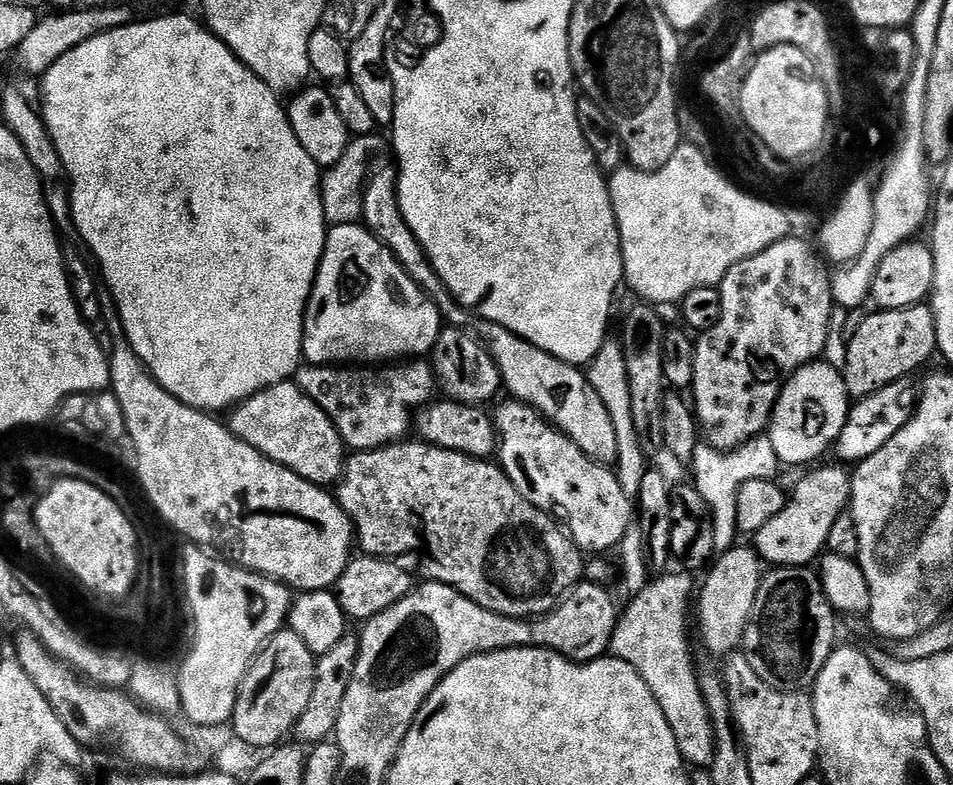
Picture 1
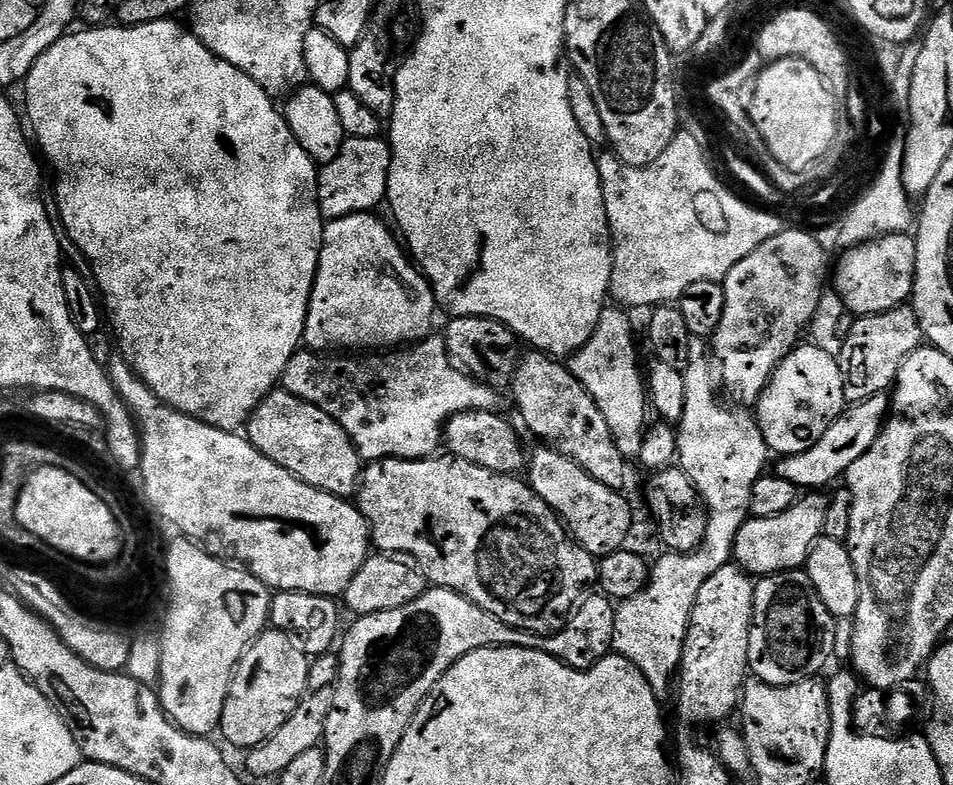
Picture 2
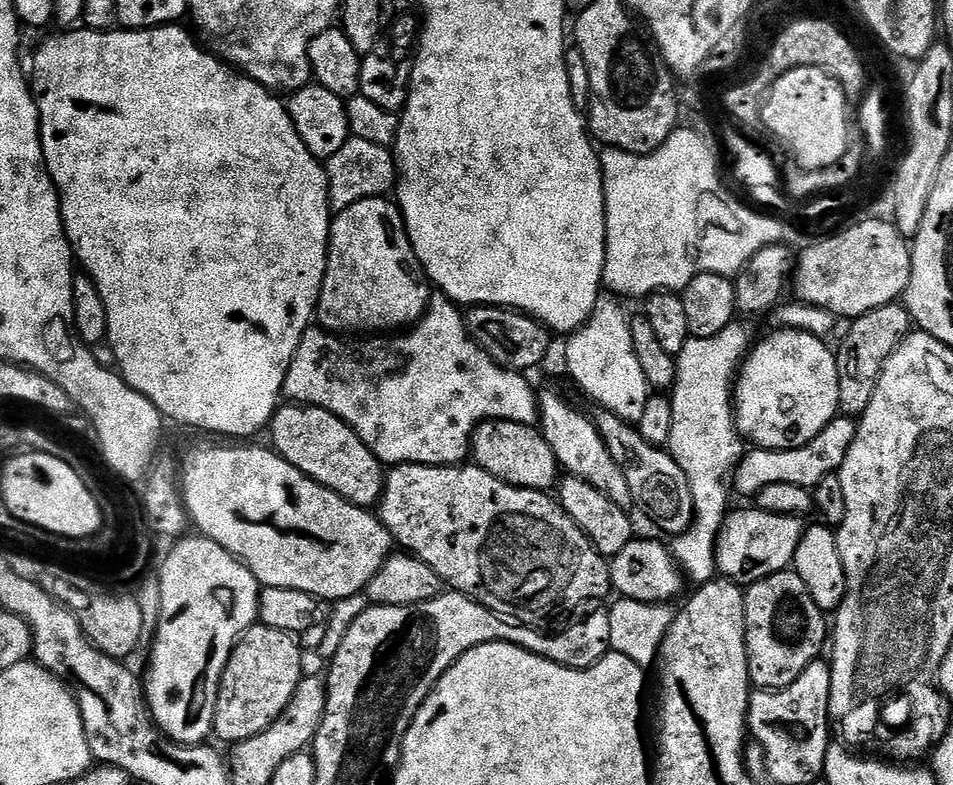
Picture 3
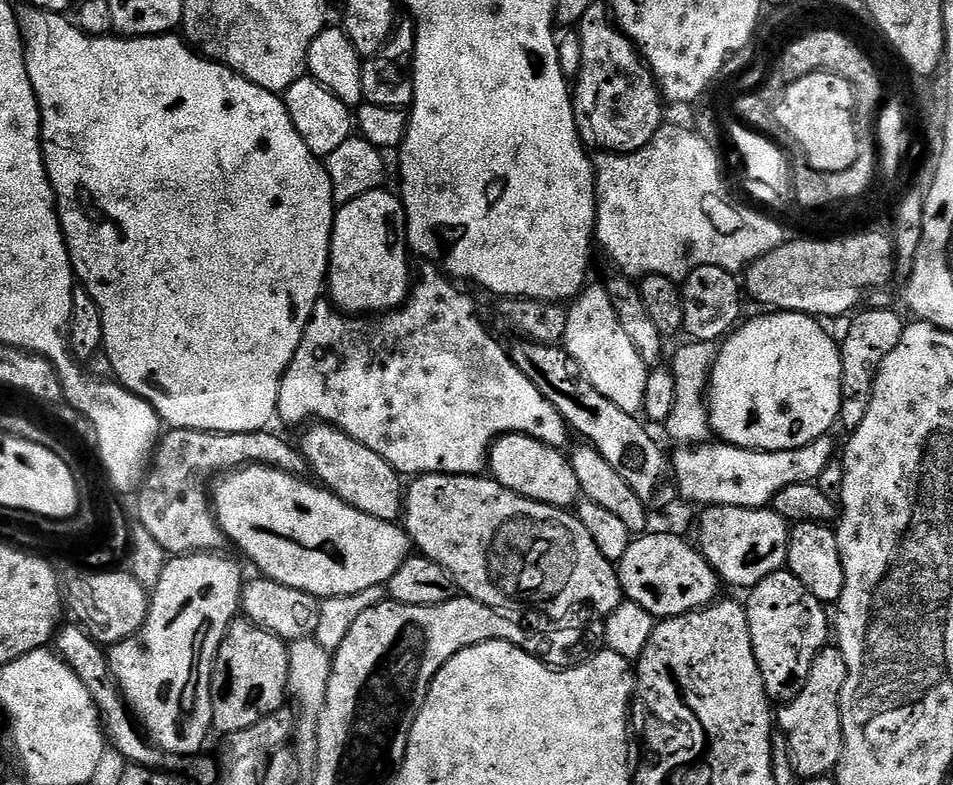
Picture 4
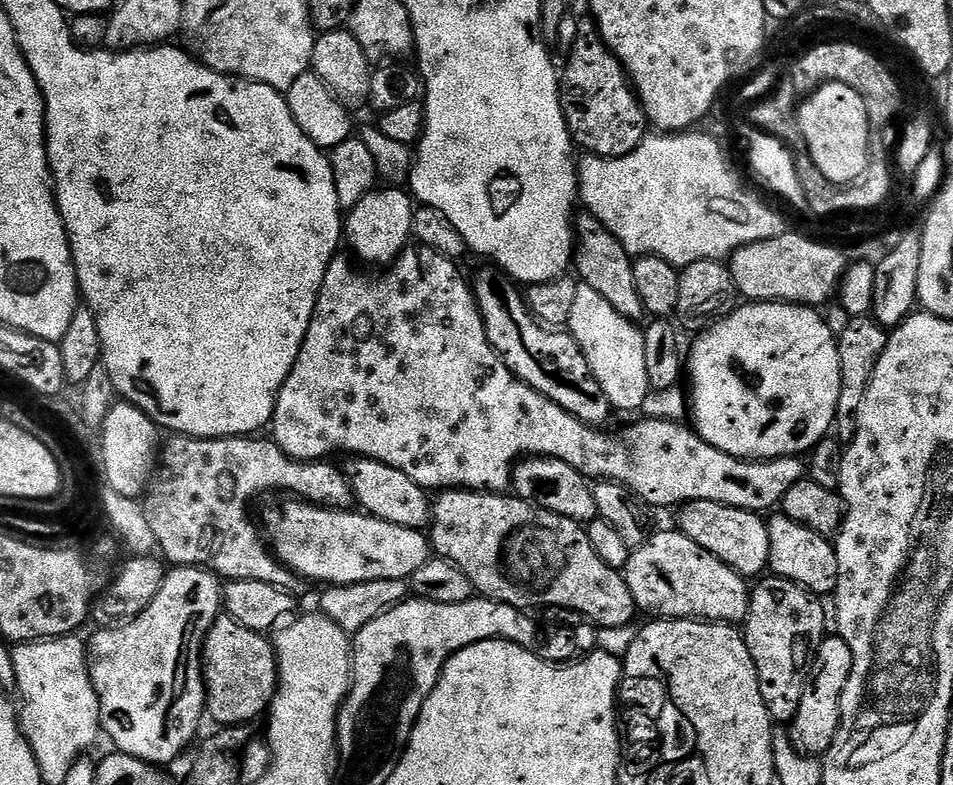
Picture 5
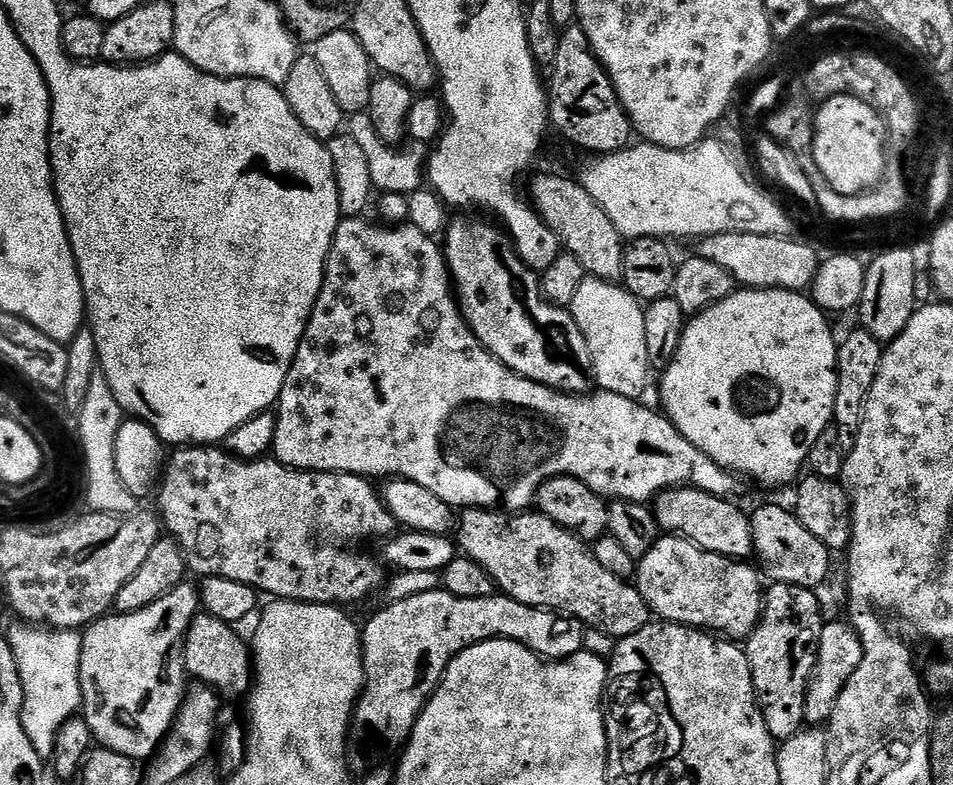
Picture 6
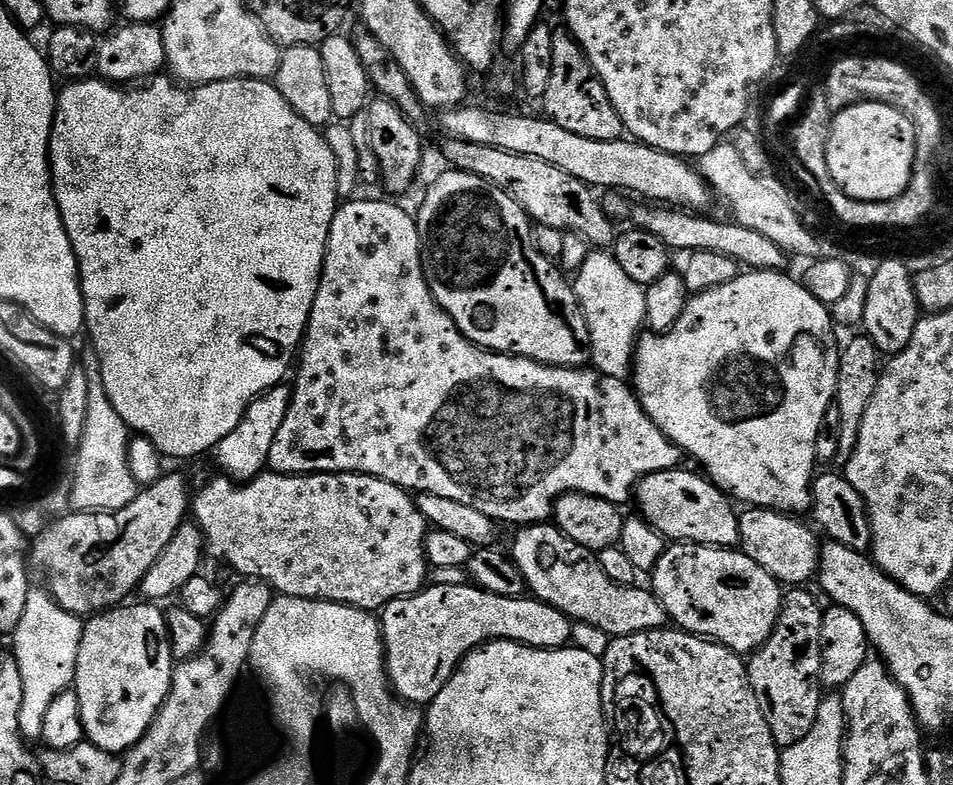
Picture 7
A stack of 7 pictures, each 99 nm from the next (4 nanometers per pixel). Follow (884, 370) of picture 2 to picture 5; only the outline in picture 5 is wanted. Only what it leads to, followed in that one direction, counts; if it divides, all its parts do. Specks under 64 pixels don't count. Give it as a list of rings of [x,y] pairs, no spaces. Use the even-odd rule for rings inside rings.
[[[871,315],[853,316],[847,321],[844,329],[839,329],[836,349],[840,363],[840,393],[836,407],[834,435],[841,444],[851,444],[858,430],[858,414],[862,410],[862,402],[866,398],[866,390],[870,386],[870,378],[874,378],[874,366],[878,366],[878,358],[882,358],[882,350],[886,350],[890,332],[878,323]]]

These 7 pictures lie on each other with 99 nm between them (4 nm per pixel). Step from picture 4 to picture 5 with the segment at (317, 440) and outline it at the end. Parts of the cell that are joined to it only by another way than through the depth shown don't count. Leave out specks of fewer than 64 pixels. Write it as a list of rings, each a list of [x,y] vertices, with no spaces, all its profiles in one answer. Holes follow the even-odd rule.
[[[352,456],[345,460],[348,461],[342,464],[343,474],[352,488],[355,503],[367,515],[382,522],[394,522],[394,526],[421,530],[429,527],[433,501],[426,489],[418,486],[414,478],[410,478],[410,474],[402,474],[402,470],[394,470],[394,466],[386,466],[386,462],[378,462],[365,456]]]

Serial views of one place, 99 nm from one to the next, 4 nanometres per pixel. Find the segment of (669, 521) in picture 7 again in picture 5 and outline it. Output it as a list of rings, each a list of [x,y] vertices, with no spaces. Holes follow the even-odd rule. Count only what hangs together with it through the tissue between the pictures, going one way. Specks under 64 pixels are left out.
[[[691,500],[689,504],[681,504],[679,531],[689,536],[702,550],[710,550],[726,566],[730,566],[737,574],[745,578],[760,578],[765,575],[770,558],[770,534],[763,515],[747,512],[734,506],[722,506],[718,502],[702,502]]]

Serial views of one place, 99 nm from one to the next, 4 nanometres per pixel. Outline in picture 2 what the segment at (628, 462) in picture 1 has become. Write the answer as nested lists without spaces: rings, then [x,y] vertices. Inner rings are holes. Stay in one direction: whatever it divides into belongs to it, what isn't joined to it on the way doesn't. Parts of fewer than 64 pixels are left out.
[[[605,307],[592,337],[572,353],[570,367],[574,378],[582,382],[590,398],[594,398],[598,410],[602,410],[602,418],[606,418],[606,426],[610,426],[610,434],[620,453],[626,458],[636,458],[642,450],[646,431],[644,419],[650,416],[650,405],[642,375],[642,360],[640,364],[636,357],[632,320],[627,315],[631,316],[623,307]]]

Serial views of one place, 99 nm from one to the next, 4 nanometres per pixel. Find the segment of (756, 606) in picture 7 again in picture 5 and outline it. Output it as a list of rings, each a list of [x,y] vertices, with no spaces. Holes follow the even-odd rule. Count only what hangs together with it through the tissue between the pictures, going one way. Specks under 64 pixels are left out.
[[[679,530],[657,531],[633,551],[622,575],[637,609],[641,613],[653,612],[651,615],[656,618],[740,626],[748,616],[752,597],[749,581]]]

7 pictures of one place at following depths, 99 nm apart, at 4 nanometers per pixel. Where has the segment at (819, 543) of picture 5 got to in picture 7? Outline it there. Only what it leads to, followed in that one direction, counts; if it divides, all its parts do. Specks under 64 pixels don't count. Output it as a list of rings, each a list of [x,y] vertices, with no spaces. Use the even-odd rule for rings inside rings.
[[[745,507],[739,513],[740,542],[739,551],[745,552],[766,574],[784,586],[804,586],[808,579],[817,575],[820,566],[818,543],[812,537],[813,529],[799,524],[799,519],[793,518],[787,512],[776,512],[773,508]]]

